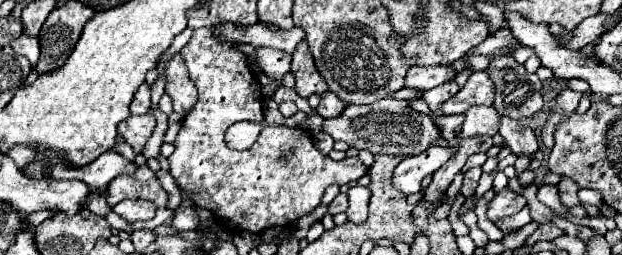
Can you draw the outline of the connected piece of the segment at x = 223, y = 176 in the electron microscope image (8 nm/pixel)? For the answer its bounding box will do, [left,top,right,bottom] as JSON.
[169,25,367,235]

